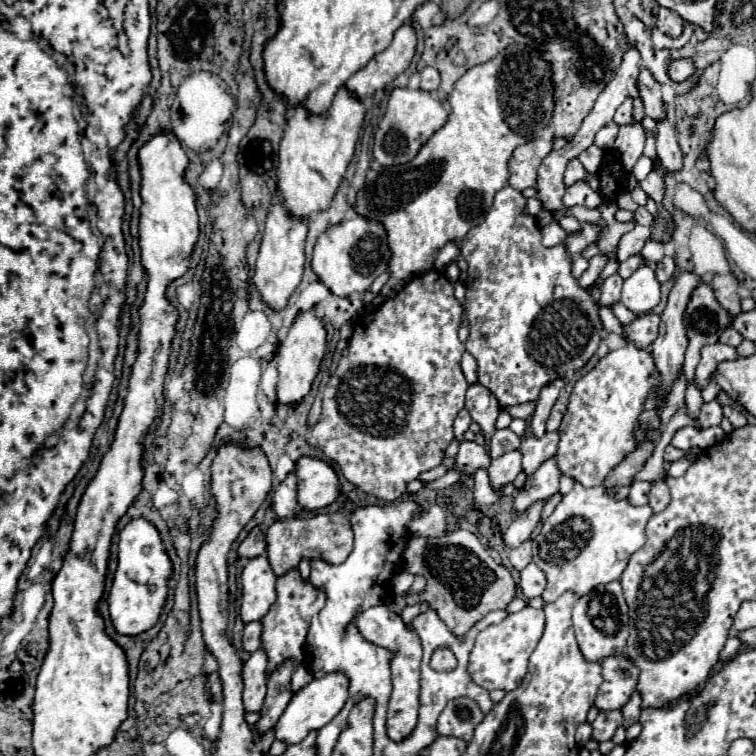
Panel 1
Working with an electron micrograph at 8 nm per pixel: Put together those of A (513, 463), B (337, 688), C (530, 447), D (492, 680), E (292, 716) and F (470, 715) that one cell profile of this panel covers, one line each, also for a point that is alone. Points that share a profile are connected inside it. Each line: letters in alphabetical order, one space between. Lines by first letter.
A
B E
C
D
F

